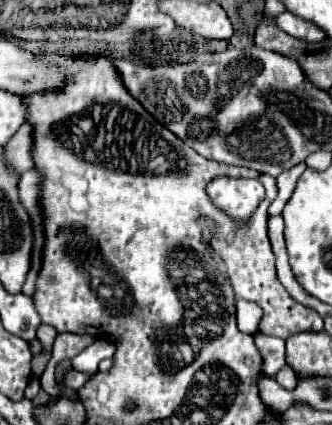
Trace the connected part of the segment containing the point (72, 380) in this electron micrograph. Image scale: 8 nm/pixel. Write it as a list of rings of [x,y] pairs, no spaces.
[[[70,371],[68,375],[66,375],[66,389],[74,389],[74,391],[78,391],[88,379],[90,379],[92,375],[90,373],[82,373],[82,371]]]

